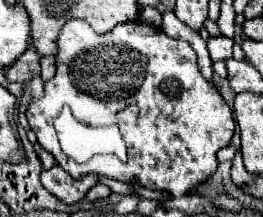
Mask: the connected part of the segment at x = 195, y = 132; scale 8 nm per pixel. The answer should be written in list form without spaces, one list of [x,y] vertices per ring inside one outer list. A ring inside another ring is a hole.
[[[71,19],[61,27],[57,37],[57,73],[53,79],[45,81],[45,91],[41,97],[33,99],[27,107],[27,119],[37,135],[37,141],[43,149],[47,149],[59,167],[63,167],[73,179],[81,179],[91,173],[105,173],[105,177],[125,181],[125,183],[139,183],[143,187],[165,191],[171,197],[179,199],[187,195],[191,189],[197,189],[217,171],[217,151],[229,145],[235,119],[231,107],[225,99],[215,91],[213,83],[205,81],[199,75],[195,51],[185,41],[169,39],[161,29],[155,29],[149,23],[133,21],[121,23],[113,31],[105,35],[97,35],[89,23],[83,19]],[[69,107],[77,109],[77,115],[85,115],[85,123],[91,125],[111,125],[115,123],[121,129],[121,137],[127,145],[127,161],[119,157],[91,157],[87,163],[79,165],[69,159],[57,141],[57,133],[65,133],[65,111]]]

